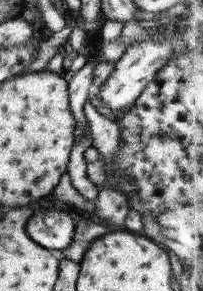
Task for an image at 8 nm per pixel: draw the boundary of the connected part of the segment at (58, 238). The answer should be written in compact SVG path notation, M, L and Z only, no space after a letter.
M38 208L26 221L28 238L48 250L62 250L72 240L75 221L54 208Z

